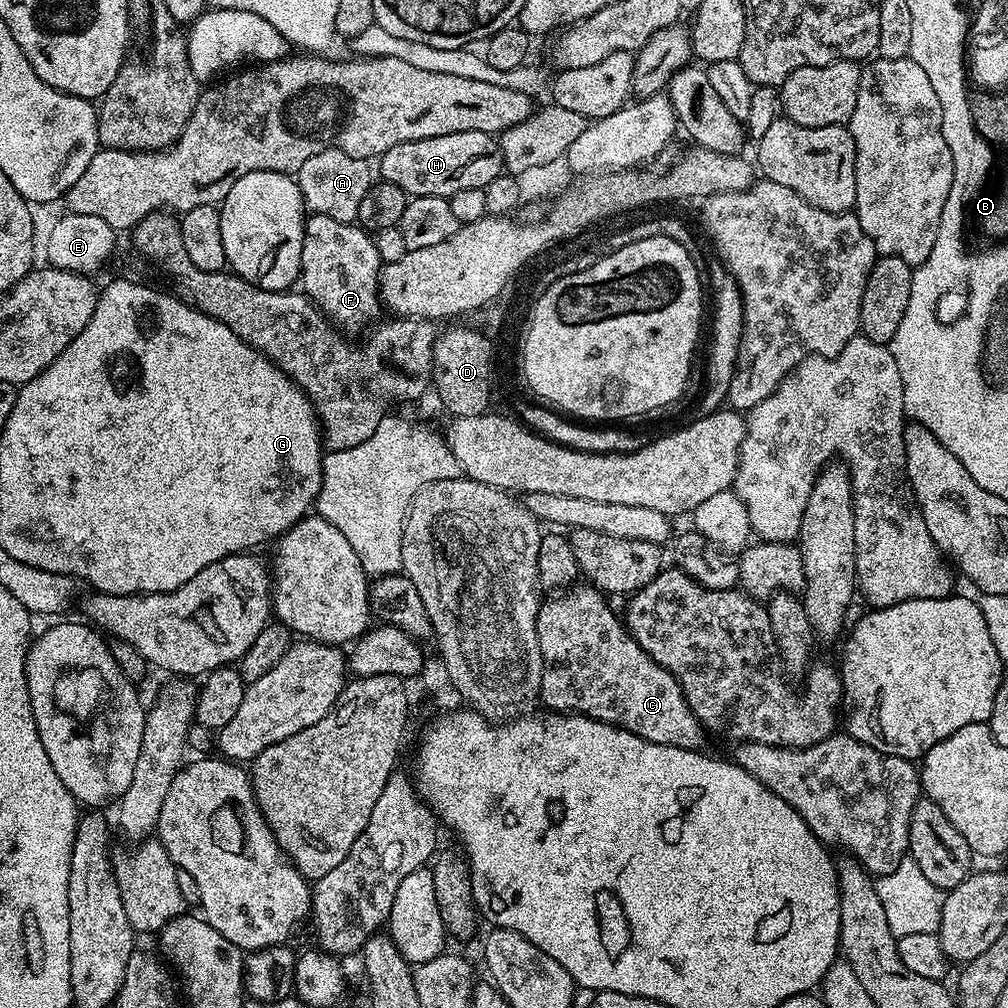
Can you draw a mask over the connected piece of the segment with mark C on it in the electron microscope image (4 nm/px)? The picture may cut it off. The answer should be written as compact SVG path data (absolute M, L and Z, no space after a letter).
M572 586L567 590L561 591L559 594L552 594L552 596L543 601L538 610L538 618L536 619L536 629L538 630L538 646L542 650L542 682L540 683L540 695L538 697L539 703L544 703L545 709L554 712L563 712L565 714L579 714L581 716L588 716L592 720L601 720L607 724L613 724L619 728L630 730L634 734L638 734L642 738L646 738L655 744L669 744L670 746L678 746L679 748L691 748L693 750L703 749L705 746L704 739L706 733L704 728L700 725L700 719L693 714L690 706L684 697L680 683L673 678L671 672L668 672L662 666L658 666L658 662L654 662L650 658L650 654L646 654L646 650L642 650L642 646L638 646L635 638L628 633L625 621L620 620L612 613L612 608L607 604L605 593L591 587Z

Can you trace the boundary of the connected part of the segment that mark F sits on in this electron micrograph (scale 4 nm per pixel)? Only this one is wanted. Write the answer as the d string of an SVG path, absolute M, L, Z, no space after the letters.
M312 214L305 219L299 283L304 295L335 327L348 334L363 333L381 319L381 267L375 239L363 228L355 223L338 222L338 218L329 216Z

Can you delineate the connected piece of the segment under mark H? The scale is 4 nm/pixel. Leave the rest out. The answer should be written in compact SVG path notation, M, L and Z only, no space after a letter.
M466 130L458 134L442 134L390 146L378 158L378 176L385 184L398 186L413 196L446 196L458 190L485 188L505 171L500 141L491 132Z

